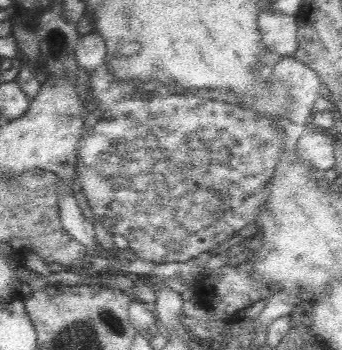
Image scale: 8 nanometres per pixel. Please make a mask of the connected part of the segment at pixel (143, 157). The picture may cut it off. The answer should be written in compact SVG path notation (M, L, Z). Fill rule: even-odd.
M137 94L132 98L116 101L108 111L104 111L104 113L99 114L99 119L97 123L89 129L88 133L83 133L81 140L79 141L79 148L77 149L77 163L76 163L76 172L77 172L77 190L81 191L88 199L88 203L95 215L96 220L102 221L102 225L106 228L106 230L112 235L124 235L129 243L129 251L133 251L136 258L145 259L146 261L152 261L154 263L166 263L169 261L182 262L182 261L190 261L190 259L194 259L194 257L198 257L200 253L208 252L212 247L216 247L218 243L224 243L224 241L228 241L230 237L232 239L240 239L242 235L246 234L250 228L253 226L256 216L258 212L261 210L260 207L265 204L266 199L266 181L268 181L271 177L271 173L274 171L275 165L278 163L278 159L280 159L280 155L282 155L282 147L284 147L284 137L286 137L286 133L284 132L283 127L278 127L278 129L274 129L274 125L272 125L272 121L270 119L264 119L264 117L254 117L254 113L250 113L248 109L242 109L242 107L238 107L238 105L230 105L230 103L224 103L224 101L204 101L204 103L196 103L196 99L192 97L192 95L168 95L168 97L164 97L164 99L156 99L154 94ZM128 141L132 143L132 141L136 141L138 143L138 147L134 147L132 145L132 149L130 147L126 147L128 145Z

